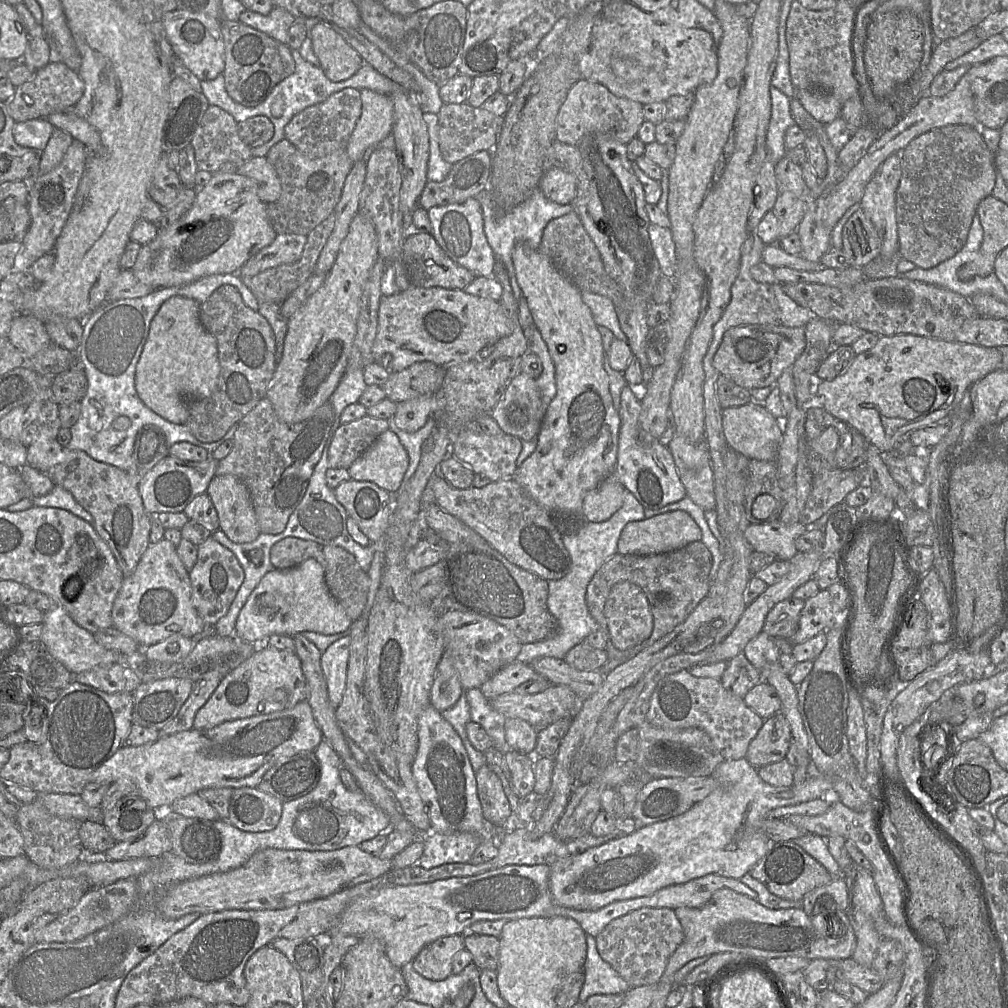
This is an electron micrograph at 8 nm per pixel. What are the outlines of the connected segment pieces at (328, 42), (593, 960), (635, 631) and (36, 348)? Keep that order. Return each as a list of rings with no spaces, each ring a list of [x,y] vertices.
[[[329,23],[315,24],[309,36],[326,77],[340,82],[353,76],[363,65],[359,53],[354,50]]]
[[[586,935],[587,955],[583,971],[585,981],[579,995],[584,1003],[593,995],[626,994],[630,985],[599,954],[596,937]]]
[[[628,581],[615,584],[606,600],[605,616],[613,644],[618,649],[634,648],[653,629],[653,617],[643,590]]]
[[[18,314],[14,317],[8,338],[26,360],[52,344],[44,323],[29,314]]]

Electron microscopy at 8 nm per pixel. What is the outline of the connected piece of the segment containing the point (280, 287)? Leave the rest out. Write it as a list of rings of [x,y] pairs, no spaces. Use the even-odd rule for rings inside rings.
[[[332,212],[324,221],[317,225],[308,235],[307,240],[298,261],[291,264],[282,264],[267,269],[252,278],[241,278],[249,287],[258,303],[283,303],[290,294],[303,284],[315,271],[318,257],[325,246],[335,225],[335,214]]]

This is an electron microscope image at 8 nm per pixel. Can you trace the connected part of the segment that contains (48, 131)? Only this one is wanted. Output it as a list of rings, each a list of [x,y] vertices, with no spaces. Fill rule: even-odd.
[[[36,118],[15,122],[13,137],[18,145],[42,152],[54,131],[54,126],[46,118]]]

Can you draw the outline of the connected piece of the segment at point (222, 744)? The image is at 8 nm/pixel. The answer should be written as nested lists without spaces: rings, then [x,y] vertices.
[[[306,700],[297,703],[290,709],[226,721],[208,730],[192,728],[158,738],[156,741],[142,746],[124,744],[91,775],[90,782],[112,784],[119,779],[128,778],[136,784],[137,793],[145,799],[150,807],[155,810],[164,810],[168,809],[177,799],[207,788],[255,788],[270,768],[298,753],[314,752],[322,740],[321,729],[316,723],[309,702]]]

